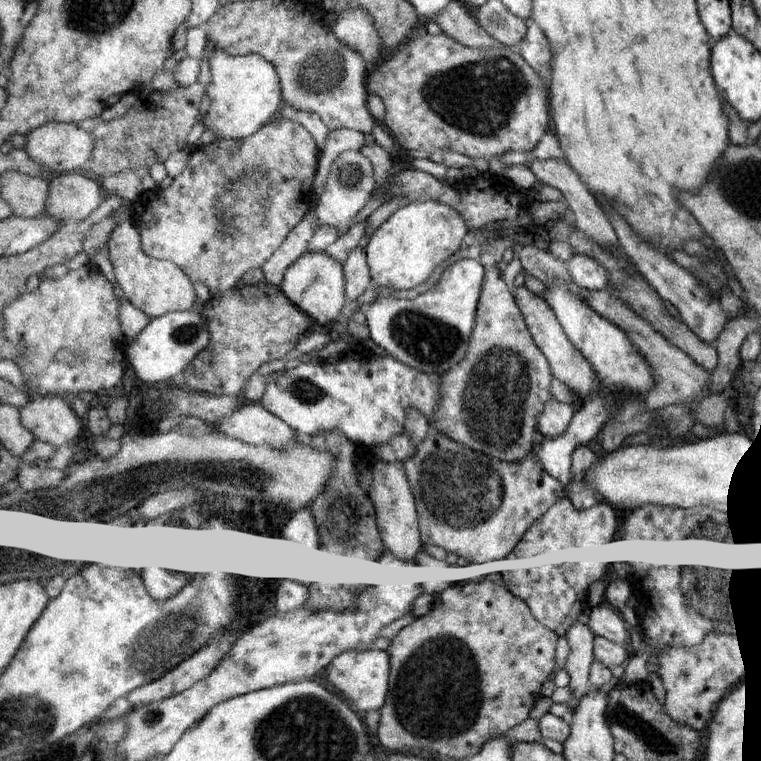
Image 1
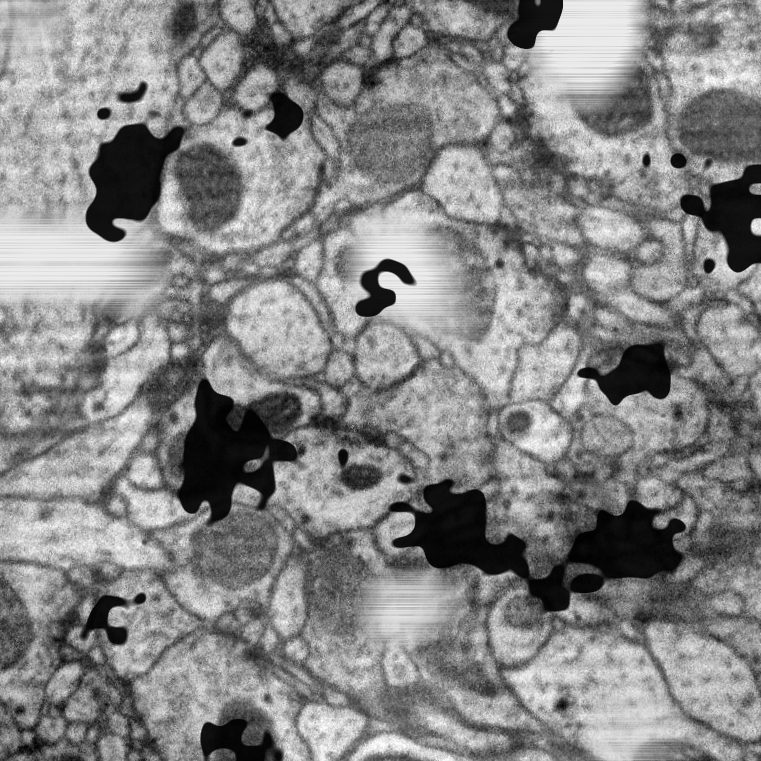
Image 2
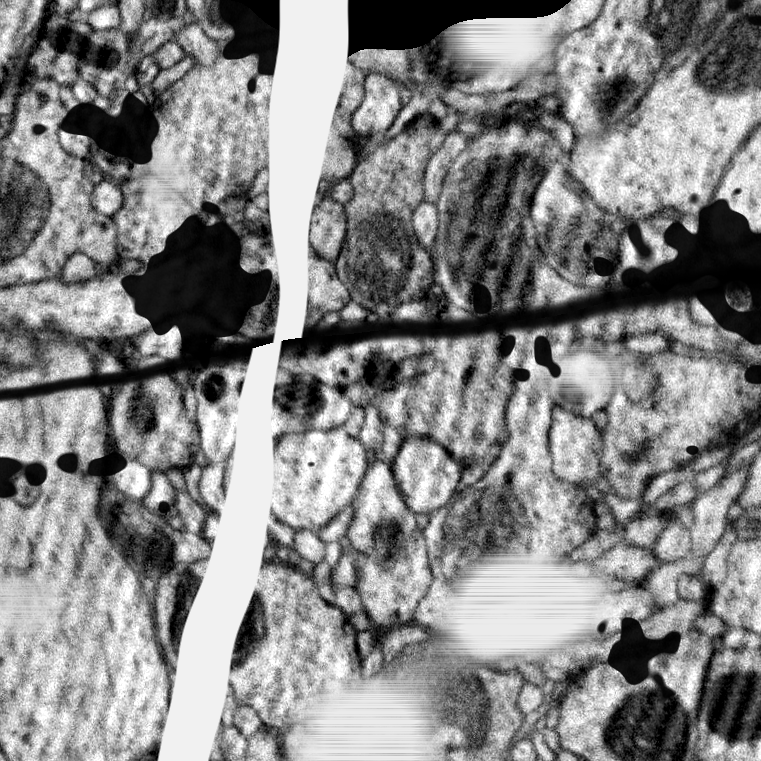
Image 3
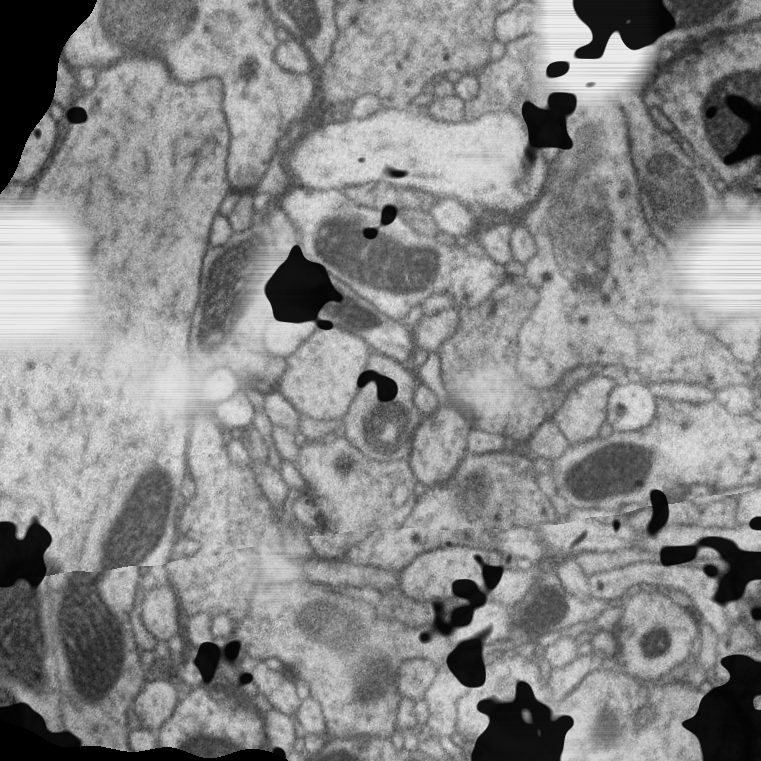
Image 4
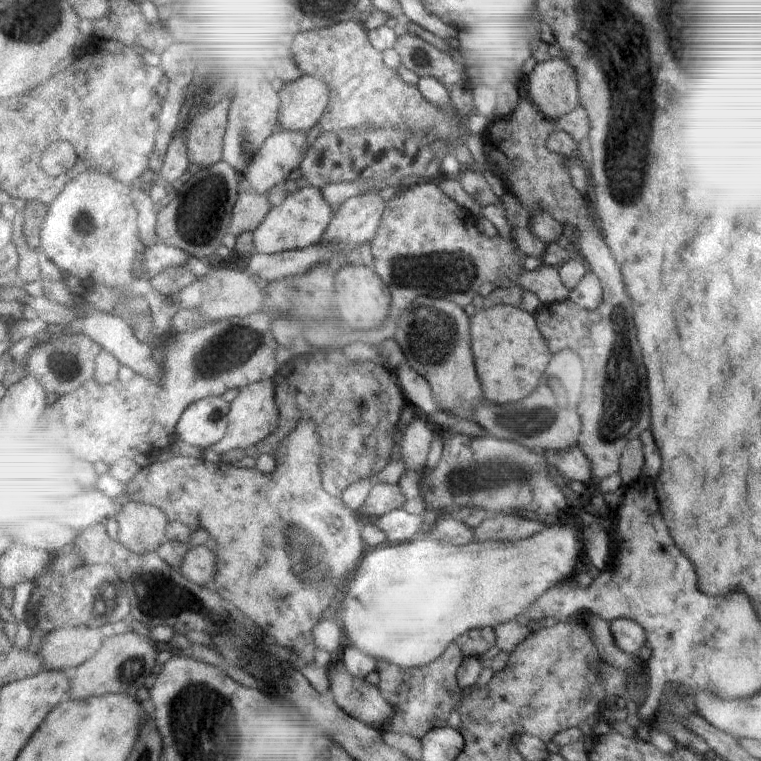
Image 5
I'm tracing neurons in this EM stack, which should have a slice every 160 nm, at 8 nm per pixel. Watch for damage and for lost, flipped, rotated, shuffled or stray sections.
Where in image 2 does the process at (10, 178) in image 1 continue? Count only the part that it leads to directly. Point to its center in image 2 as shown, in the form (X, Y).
(667, 278)

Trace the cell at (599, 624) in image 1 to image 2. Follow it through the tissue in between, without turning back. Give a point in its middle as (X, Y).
(62, 686)

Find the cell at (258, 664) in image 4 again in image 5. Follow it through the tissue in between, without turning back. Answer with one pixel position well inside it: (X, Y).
(413, 53)

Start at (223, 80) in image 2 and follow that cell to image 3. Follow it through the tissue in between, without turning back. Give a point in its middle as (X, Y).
(263, 757)

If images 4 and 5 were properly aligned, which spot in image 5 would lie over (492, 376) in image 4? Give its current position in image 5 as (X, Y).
(342, 404)

